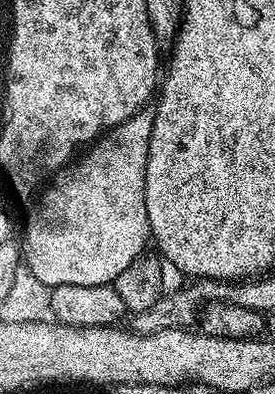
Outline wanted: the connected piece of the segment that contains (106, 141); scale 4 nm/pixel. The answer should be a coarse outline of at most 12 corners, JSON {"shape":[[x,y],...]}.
{"shape":[[153,109],[41,191],[36,280],[111,285],[147,249]]}

